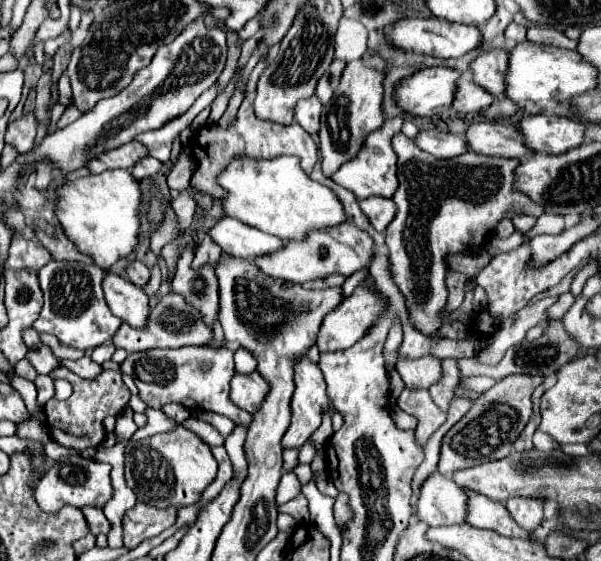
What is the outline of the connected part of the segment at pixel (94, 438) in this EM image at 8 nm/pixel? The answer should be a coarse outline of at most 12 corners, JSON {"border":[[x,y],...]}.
{"border":[[52,371],[74,391],[44,405],[46,425],[73,435],[74,449],[98,447],[102,419],[118,415],[130,391],[118,371],[82,379]]}

